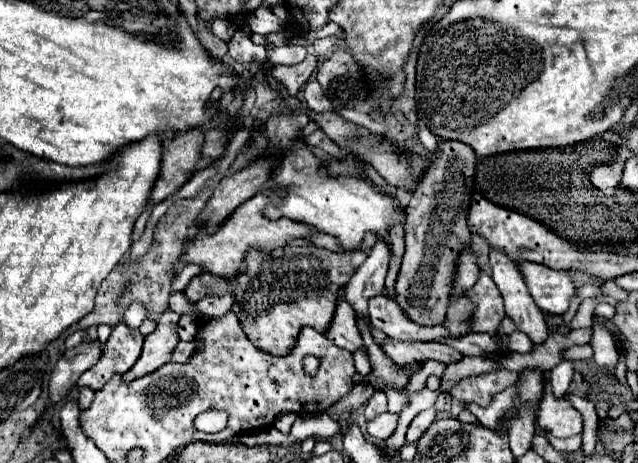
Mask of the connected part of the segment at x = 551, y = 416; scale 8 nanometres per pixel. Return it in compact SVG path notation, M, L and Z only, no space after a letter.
M547 374L543 380L543 396L537 408L537 426L555 438L569 438L583 430L581 414L565 396L557 398L553 394Z

